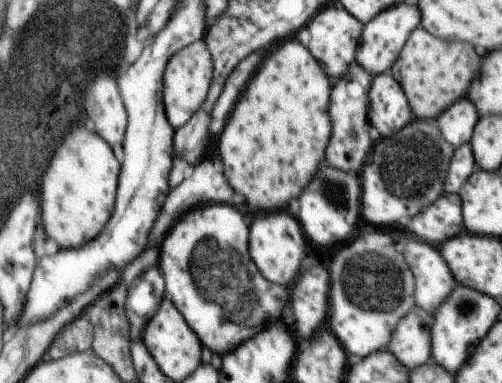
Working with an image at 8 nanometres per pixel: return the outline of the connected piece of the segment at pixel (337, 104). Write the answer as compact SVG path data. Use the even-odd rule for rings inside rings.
M355 61L350 65L348 73L338 83L333 84L328 110L332 135L330 135L330 143L324 155L326 155L328 165L346 173L359 174L374 146L374 141L369 134L372 126L369 120L369 89L372 80L373 76L368 75L366 70Z

